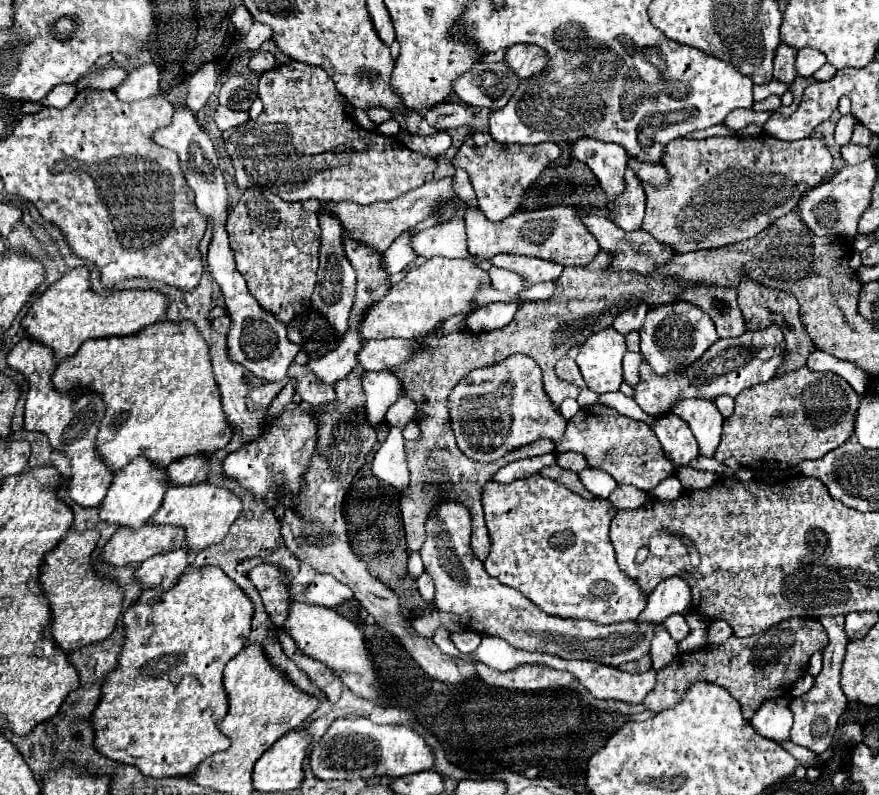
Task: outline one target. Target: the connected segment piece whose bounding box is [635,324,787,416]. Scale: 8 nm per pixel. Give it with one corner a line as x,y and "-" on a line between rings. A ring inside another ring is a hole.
769,326
767,330
751,332
747,330
739,338
719,338
701,360
697,360
691,368
683,372
671,372
667,376
657,376
651,368
643,362
641,364
641,382
635,388
635,402
647,412
649,416
661,416
671,412
671,406
679,398
707,398
715,400
721,394
737,396
745,388
755,384
769,382
777,376
777,370
783,366
787,348
783,340
783,328

